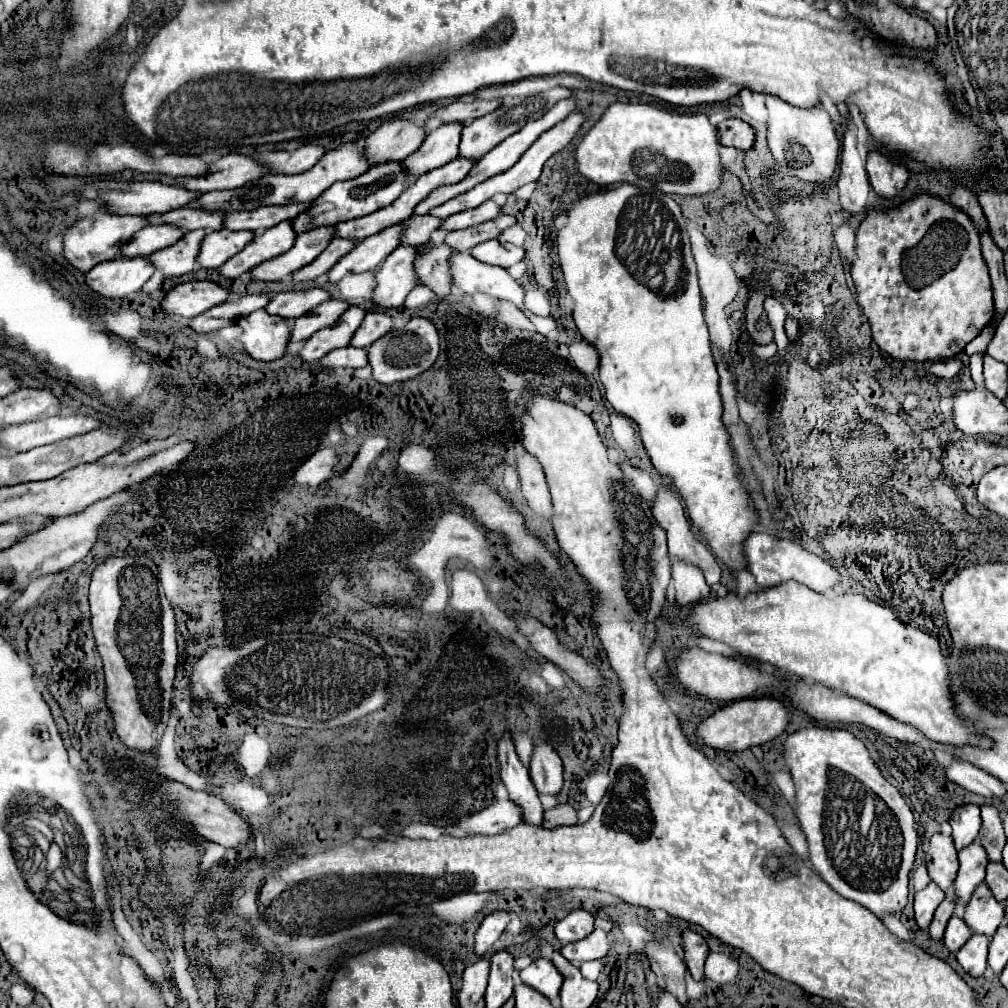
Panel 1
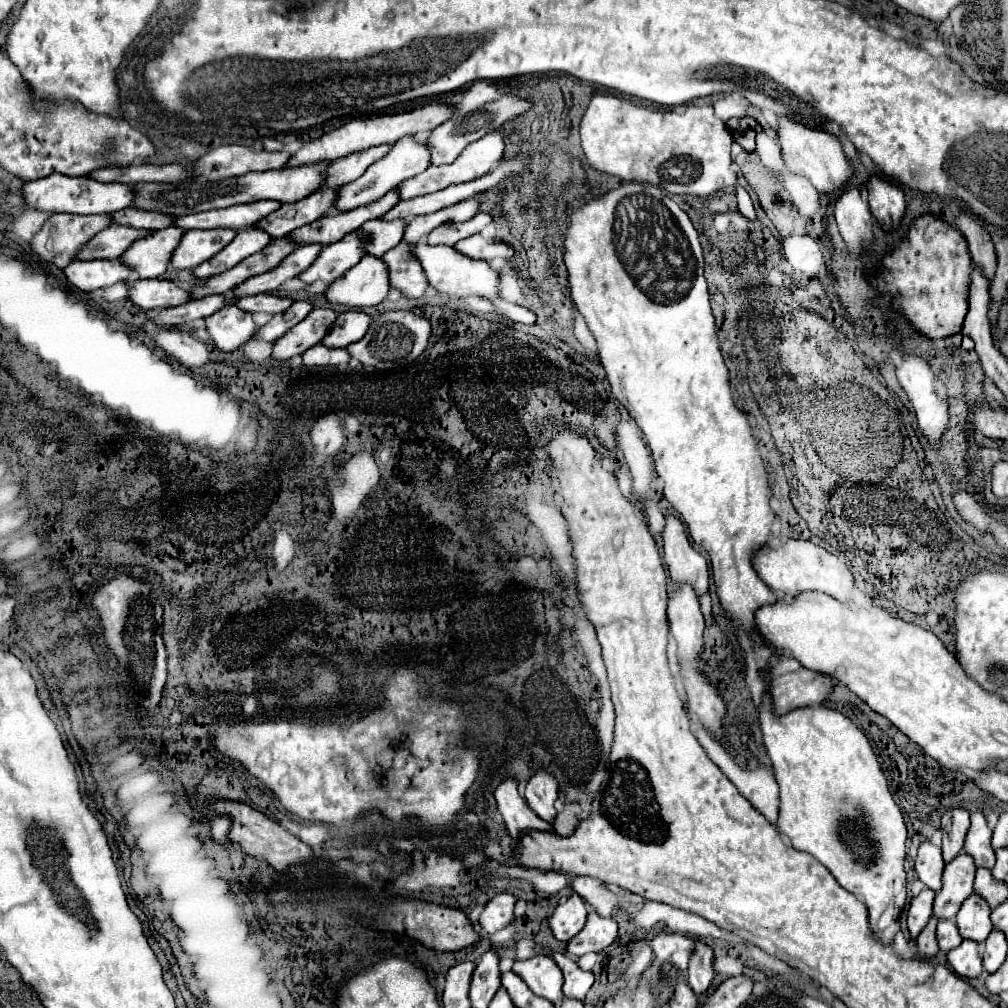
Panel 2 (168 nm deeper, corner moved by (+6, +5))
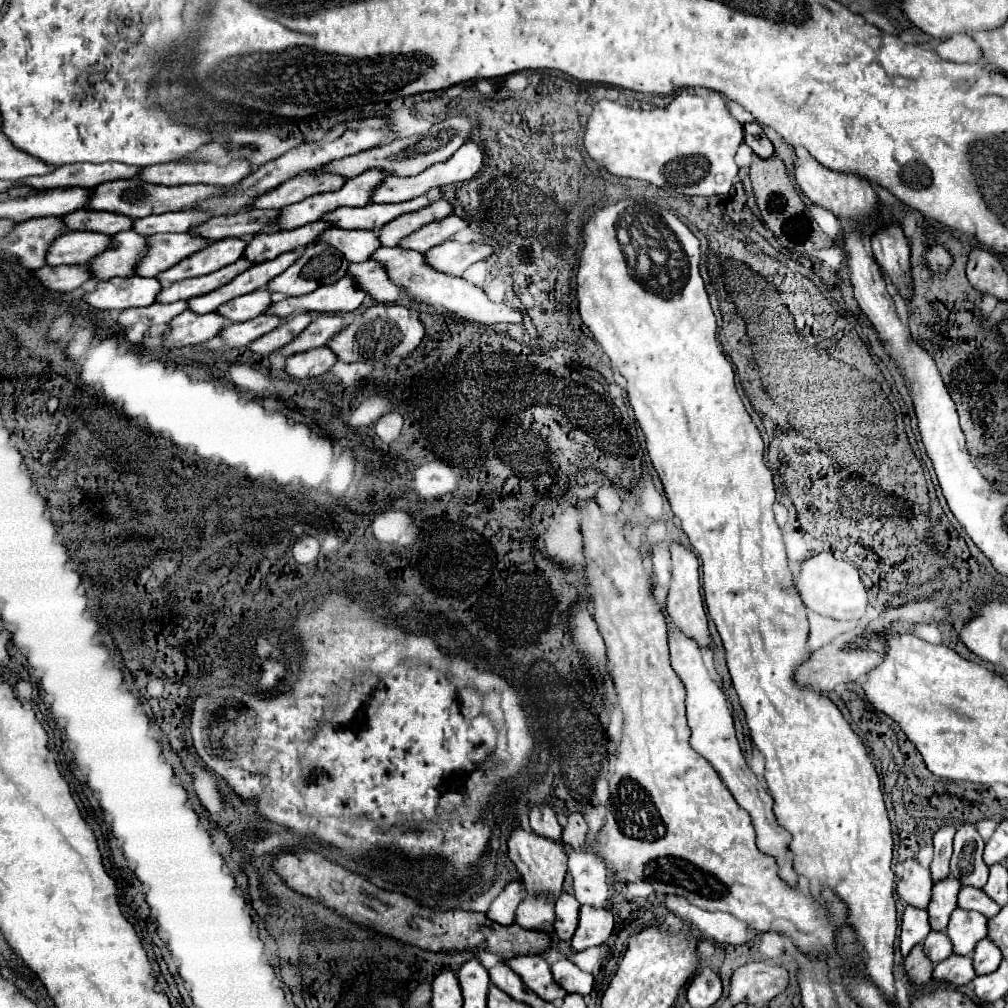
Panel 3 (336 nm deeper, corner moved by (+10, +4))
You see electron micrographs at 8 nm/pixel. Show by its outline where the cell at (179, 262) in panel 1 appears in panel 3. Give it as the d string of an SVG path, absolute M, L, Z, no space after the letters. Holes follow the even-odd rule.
M134 230L114 234L110 246L88 262L90 274L96 280L108 280L114 276L134 276L134 266L146 250L146 236L136 234Z

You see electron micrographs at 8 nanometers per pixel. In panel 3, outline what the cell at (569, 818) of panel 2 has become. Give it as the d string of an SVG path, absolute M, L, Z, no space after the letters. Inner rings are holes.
M578 812L570 814L568 824L566 824L564 832L562 832L562 840L566 844L570 844L576 852L580 852L586 846L586 834L588 834L588 826L586 826L582 814L578 814Z

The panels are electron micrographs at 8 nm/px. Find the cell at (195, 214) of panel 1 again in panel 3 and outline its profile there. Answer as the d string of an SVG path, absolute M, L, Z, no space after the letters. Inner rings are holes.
M76 210L74 214L62 216L62 220L66 222L68 230L88 230L108 236L132 228L132 220L128 216L112 212L96 212L96 210Z

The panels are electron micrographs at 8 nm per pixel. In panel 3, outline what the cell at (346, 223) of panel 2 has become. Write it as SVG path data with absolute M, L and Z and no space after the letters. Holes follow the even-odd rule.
M314 222L314 224L294 228L294 230L276 230L276 232L266 230L266 234L256 234L248 242L246 254L242 254L242 258L254 264L260 264L284 252L302 250L306 244L312 244L326 228L330 228L326 222Z

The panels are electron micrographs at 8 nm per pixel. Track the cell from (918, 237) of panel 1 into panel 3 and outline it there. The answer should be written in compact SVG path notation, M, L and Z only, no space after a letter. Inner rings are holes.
M938 244L938 246L930 248L930 252L928 252L928 264L930 264L932 272L944 272L952 264L952 258L946 252L946 248Z

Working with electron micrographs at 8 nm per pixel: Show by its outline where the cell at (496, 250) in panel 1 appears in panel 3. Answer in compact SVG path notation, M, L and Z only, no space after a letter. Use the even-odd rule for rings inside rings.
M446 240L426 252L426 262L444 274L462 276L462 272L474 262L486 260L494 250L488 244L458 244Z

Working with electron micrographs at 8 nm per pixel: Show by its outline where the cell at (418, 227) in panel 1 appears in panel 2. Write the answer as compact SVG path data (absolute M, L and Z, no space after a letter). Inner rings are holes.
M374 219L366 221L360 229L368 233L368 245L366 253L374 257L382 257L386 251L390 251L394 245L398 245L404 239L408 221L406 219L394 219L394 221L384 221L384 219Z

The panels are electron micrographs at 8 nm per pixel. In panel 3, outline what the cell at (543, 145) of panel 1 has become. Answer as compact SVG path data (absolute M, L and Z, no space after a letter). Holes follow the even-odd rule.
M418 196L414 200L398 202L398 204L366 204L362 208L338 208L320 218L322 222L330 222L334 228L362 228L362 230L380 230L384 224L394 220L404 212L414 212L428 206L430 200L426 196Z

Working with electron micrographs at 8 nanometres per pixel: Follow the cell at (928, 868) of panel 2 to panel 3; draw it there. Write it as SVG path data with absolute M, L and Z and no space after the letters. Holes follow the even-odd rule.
M906 860L902 866L904 866L904 874L896 884L898 900L904 902L906 906L926 908L932 894L930 870L922 868L916 860Z

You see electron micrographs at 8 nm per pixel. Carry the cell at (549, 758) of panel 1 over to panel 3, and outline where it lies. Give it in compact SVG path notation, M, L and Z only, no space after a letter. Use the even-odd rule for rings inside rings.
M534 806L530 812L530 828L534 834L562 842L562 828L556 822L556 814L548 806Z

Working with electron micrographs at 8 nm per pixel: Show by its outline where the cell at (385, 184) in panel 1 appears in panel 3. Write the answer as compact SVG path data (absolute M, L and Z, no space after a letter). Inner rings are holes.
M248 210L246 214L238 212L230 216L210 218L210 222L204 222L204 226L194 226L194 230L188 230L188 234L194 234L208 242L216 242L230 236L242 238L268 230L270 224L276 220L278 220L278 210Z

